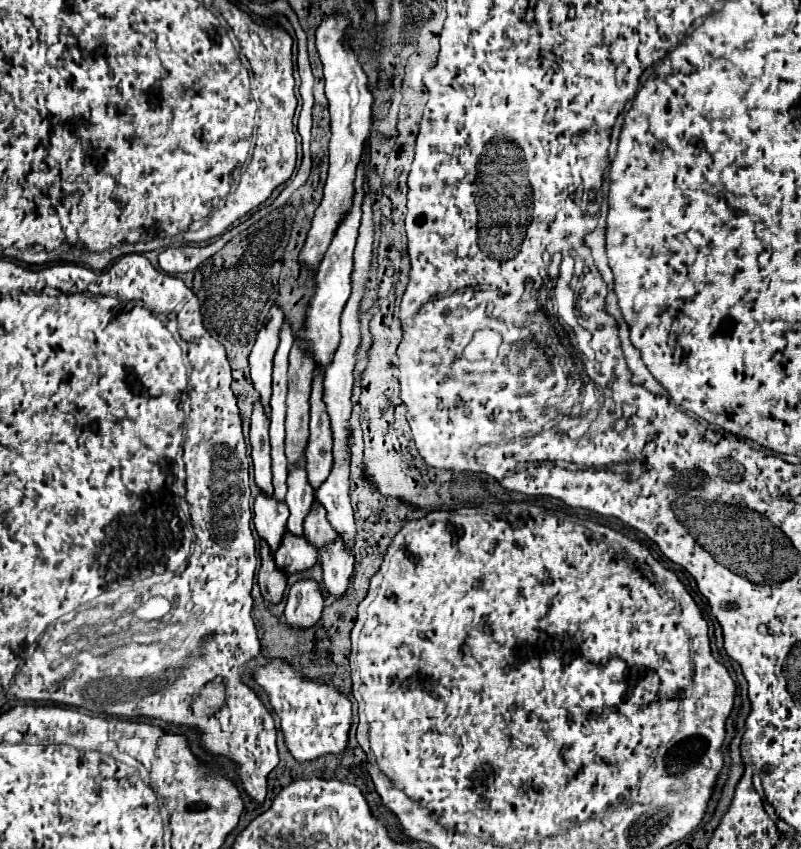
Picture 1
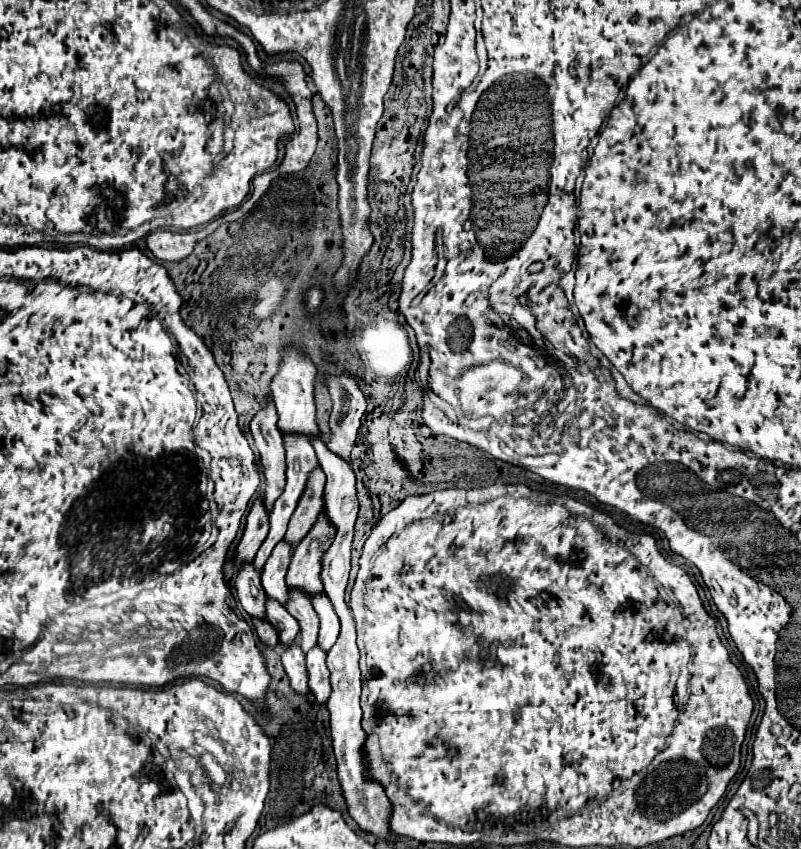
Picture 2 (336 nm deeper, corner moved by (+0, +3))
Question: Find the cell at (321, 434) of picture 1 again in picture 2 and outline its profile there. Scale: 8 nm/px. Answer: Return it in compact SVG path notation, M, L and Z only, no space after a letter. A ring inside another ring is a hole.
M324 511L318 515L316 523L312 525L312 531L308 531L306 539L302 539L296 549L294 557L286 575L286 583L294 587L302 587L308 595L320 593L320 567L322 557L332 545L332 535L336 533L336 527L332 527L332 521Z

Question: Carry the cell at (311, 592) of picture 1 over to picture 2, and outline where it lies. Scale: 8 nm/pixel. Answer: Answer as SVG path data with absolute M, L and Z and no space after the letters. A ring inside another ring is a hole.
M298 643L292 647L286 647L282 651L282 665L290 677L290 685L296 693L306 693L308 691L308 671L306 671L306 661L304 661L304 651Z

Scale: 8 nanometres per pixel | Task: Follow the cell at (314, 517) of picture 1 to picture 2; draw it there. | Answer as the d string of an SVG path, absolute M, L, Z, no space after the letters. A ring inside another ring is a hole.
M288 587L288 603L284 607L298 619L300 633L302 633L302 649L304 653L316 645L318 639L318 615L310 603L310 595L304 595L304 591L296 591L296 587Z

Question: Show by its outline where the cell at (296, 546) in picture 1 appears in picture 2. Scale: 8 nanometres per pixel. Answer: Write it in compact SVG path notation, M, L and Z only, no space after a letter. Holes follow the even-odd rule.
M266 597L266 619L276 627L282 643L290 645L296 639L296 633L300 631L300 627L296 619L280 603L276 603L276 599Z

